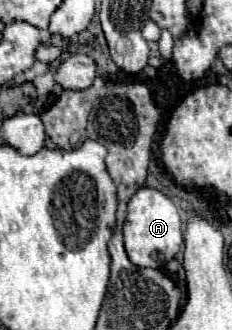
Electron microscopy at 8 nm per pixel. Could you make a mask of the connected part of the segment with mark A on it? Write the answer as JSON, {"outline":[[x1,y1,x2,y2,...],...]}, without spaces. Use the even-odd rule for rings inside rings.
{"outline":[[141,186,127,204,123,238,125,238,127,256,133,264,147,266,147,268,165,268,165,264,171,258,175,258,175,254,181,250,181,244,183,244,181,218,171,198,165,196,161,190]]}

